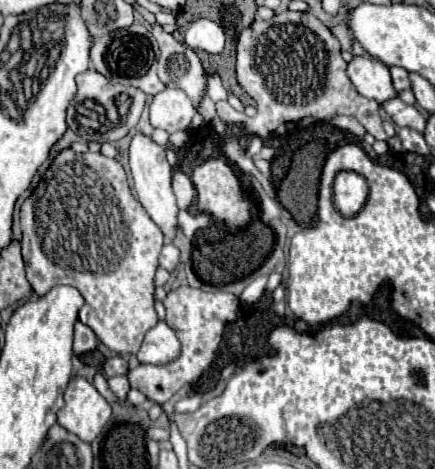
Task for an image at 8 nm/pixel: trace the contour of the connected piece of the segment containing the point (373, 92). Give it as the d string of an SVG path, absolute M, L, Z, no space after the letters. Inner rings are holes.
M354 56L354 60L348 64L348 78L362 96L376 100L378 104L384 104L388 98L398 96L392 86L390 70L376 58Z

